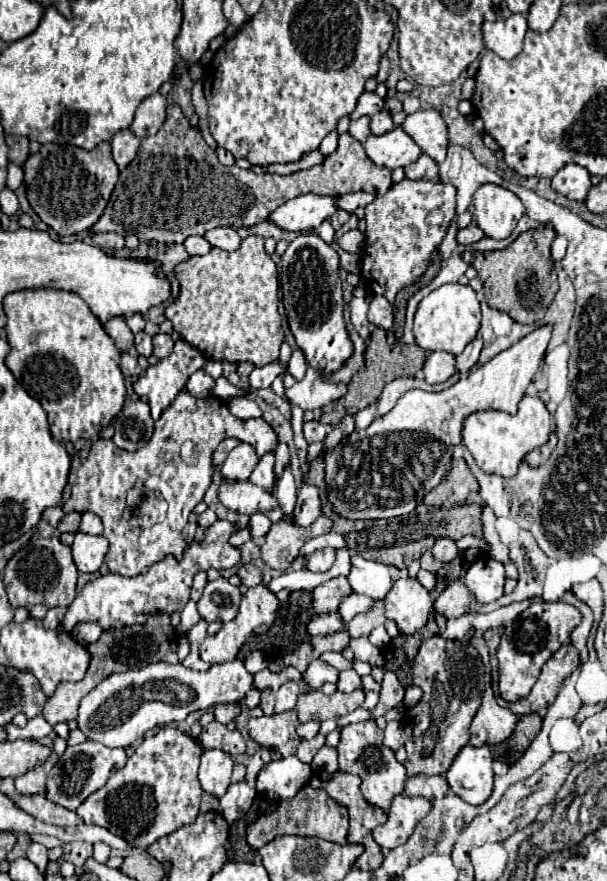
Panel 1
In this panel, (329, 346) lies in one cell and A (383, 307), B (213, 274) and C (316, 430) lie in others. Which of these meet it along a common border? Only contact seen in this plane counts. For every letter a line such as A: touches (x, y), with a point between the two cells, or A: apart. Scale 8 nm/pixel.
A: apart
B: touches (278, 275)
C: apart

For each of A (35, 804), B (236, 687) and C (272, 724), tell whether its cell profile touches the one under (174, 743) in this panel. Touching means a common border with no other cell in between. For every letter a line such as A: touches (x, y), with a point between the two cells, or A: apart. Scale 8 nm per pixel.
A: touches (78, 816)
B: touches (168, 724)
C: apart

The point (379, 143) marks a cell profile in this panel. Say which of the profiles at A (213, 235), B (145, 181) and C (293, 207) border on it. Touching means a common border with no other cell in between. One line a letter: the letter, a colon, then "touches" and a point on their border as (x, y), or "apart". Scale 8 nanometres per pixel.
A: apart
B: touches (372, 160)
C: apart

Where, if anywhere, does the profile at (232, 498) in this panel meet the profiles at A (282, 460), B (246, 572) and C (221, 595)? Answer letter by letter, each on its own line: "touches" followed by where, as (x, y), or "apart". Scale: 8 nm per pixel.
A: apart
B: apart
C: apart

